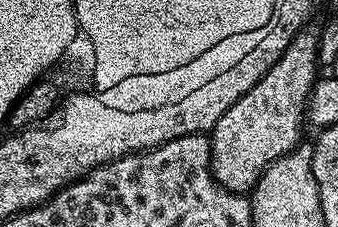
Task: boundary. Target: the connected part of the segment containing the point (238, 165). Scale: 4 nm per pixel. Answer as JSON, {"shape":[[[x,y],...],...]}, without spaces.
{"shape":[[[306,26],[291,38],[287,50],[215,122],[209,136],[211,146],[211,162],[214,180],[232,192],[248,193],[257,185],[257,179],[275,162],[302,143],[301,123],[307,120],[307,105],[314,84],[319,79],[317,51],[319,50],[320,31],[313,26]]]}

